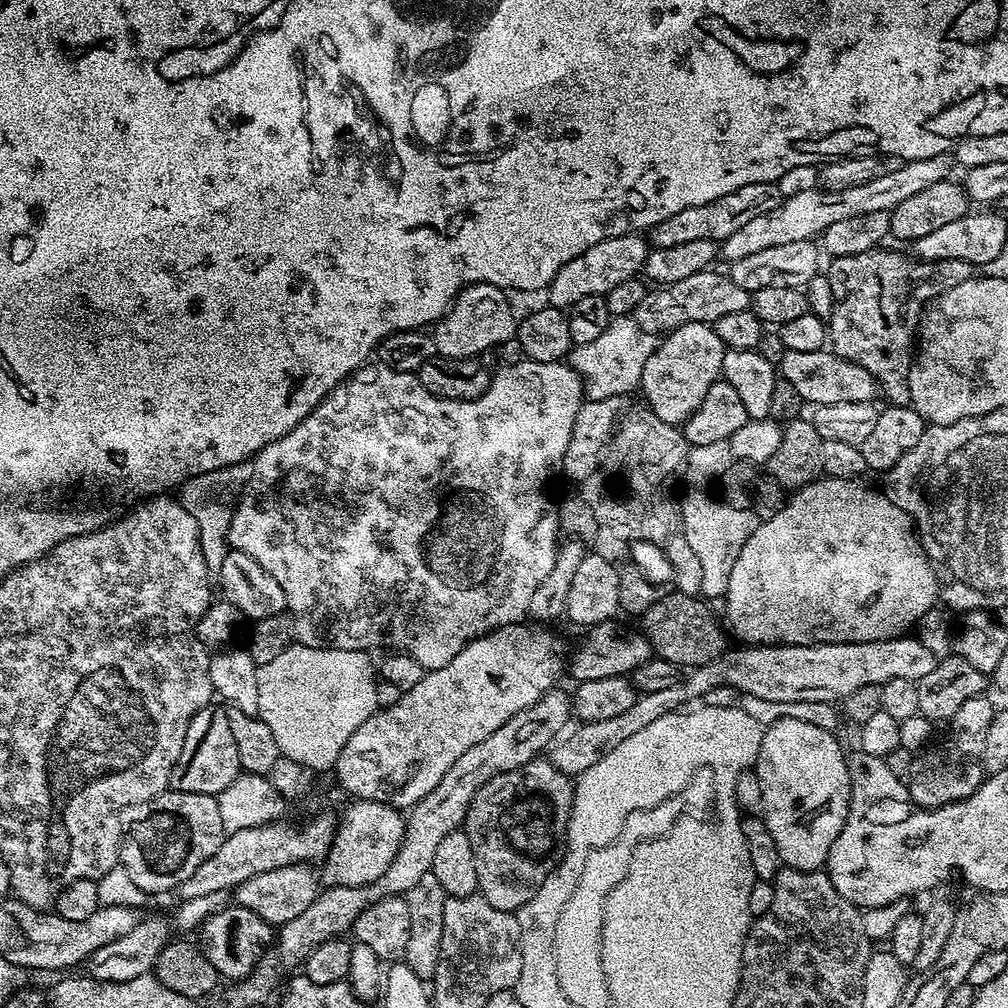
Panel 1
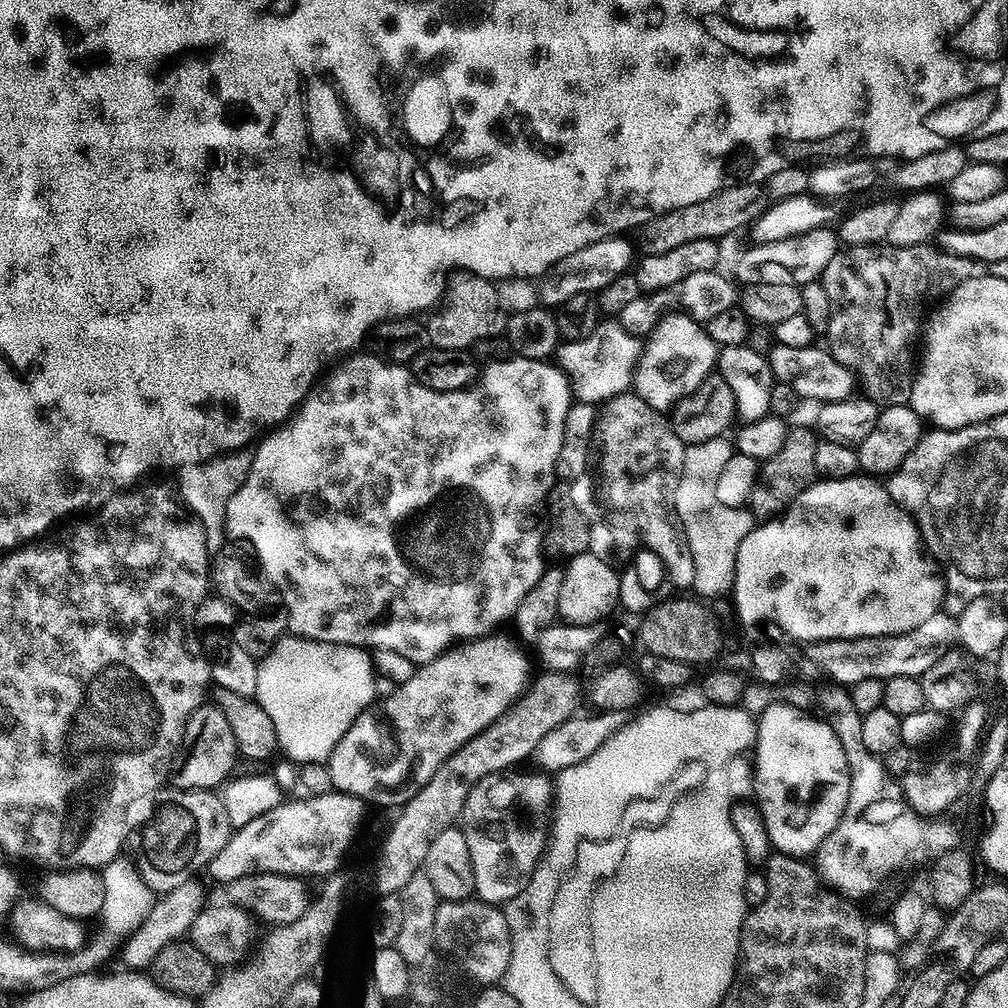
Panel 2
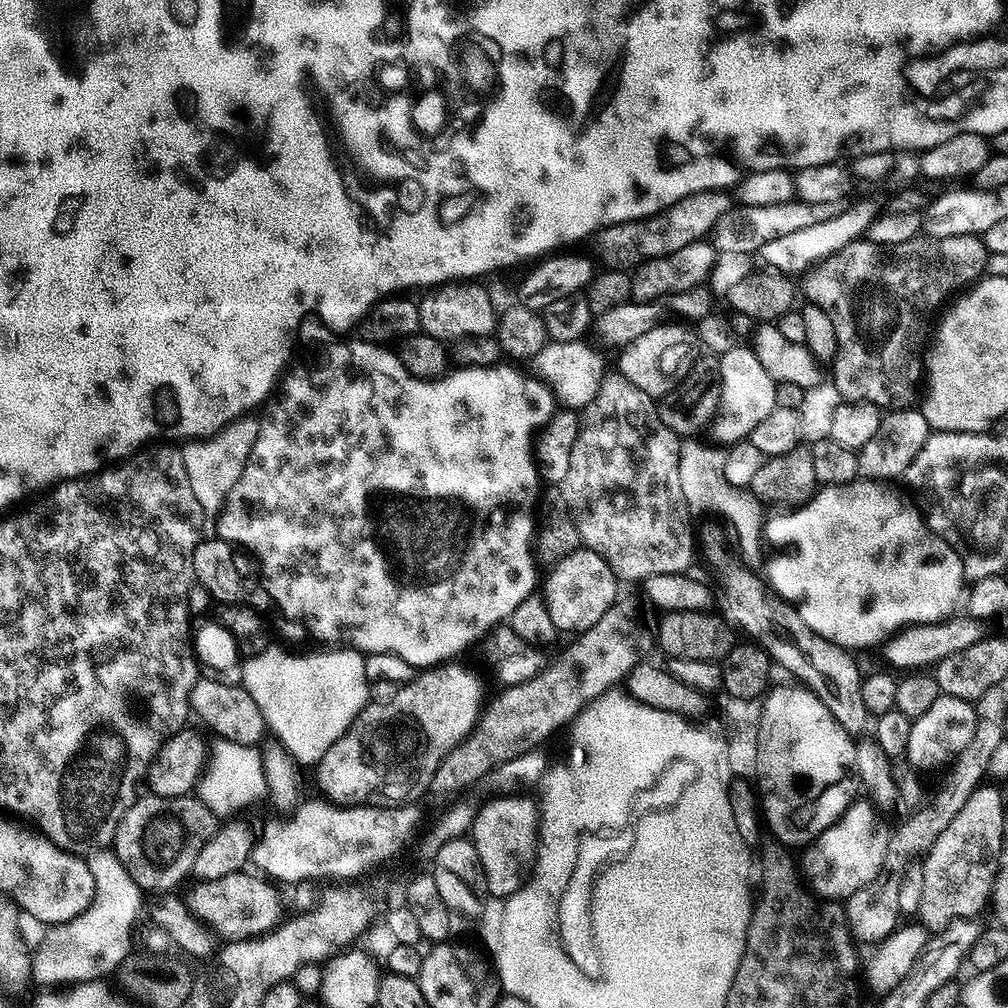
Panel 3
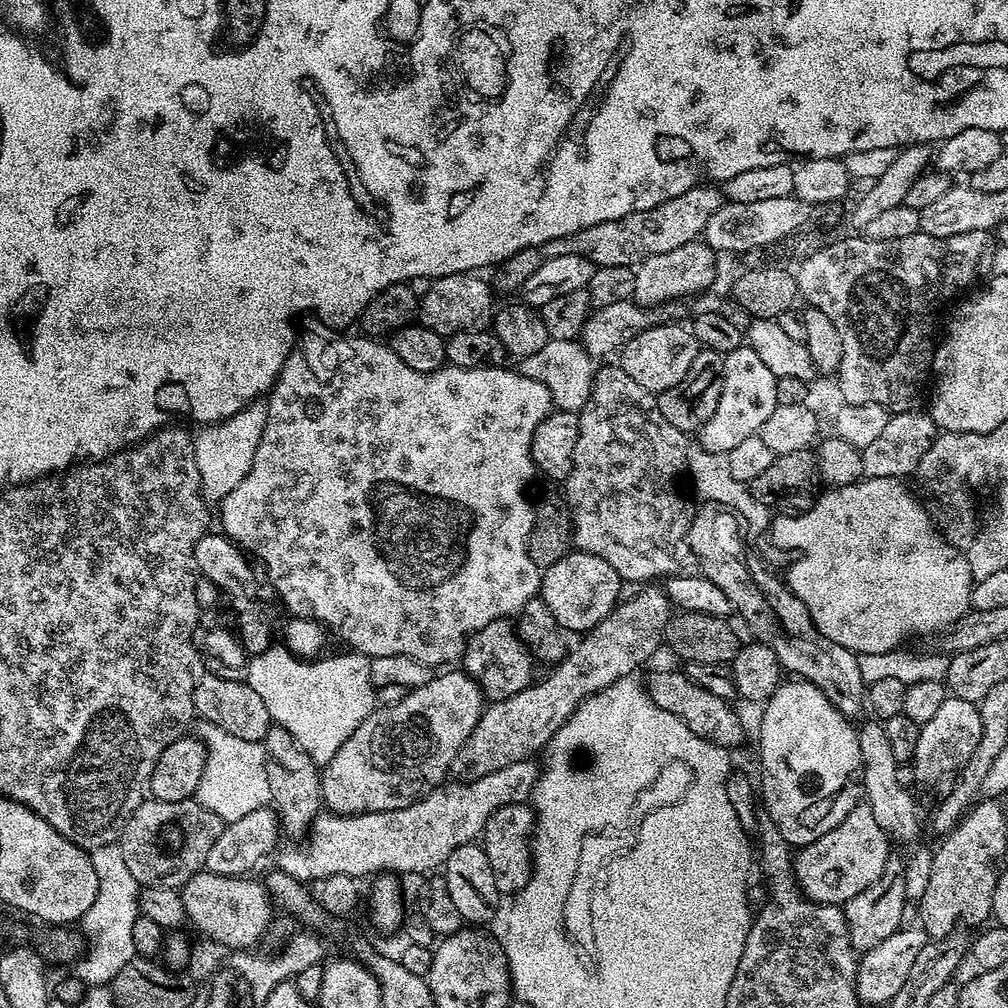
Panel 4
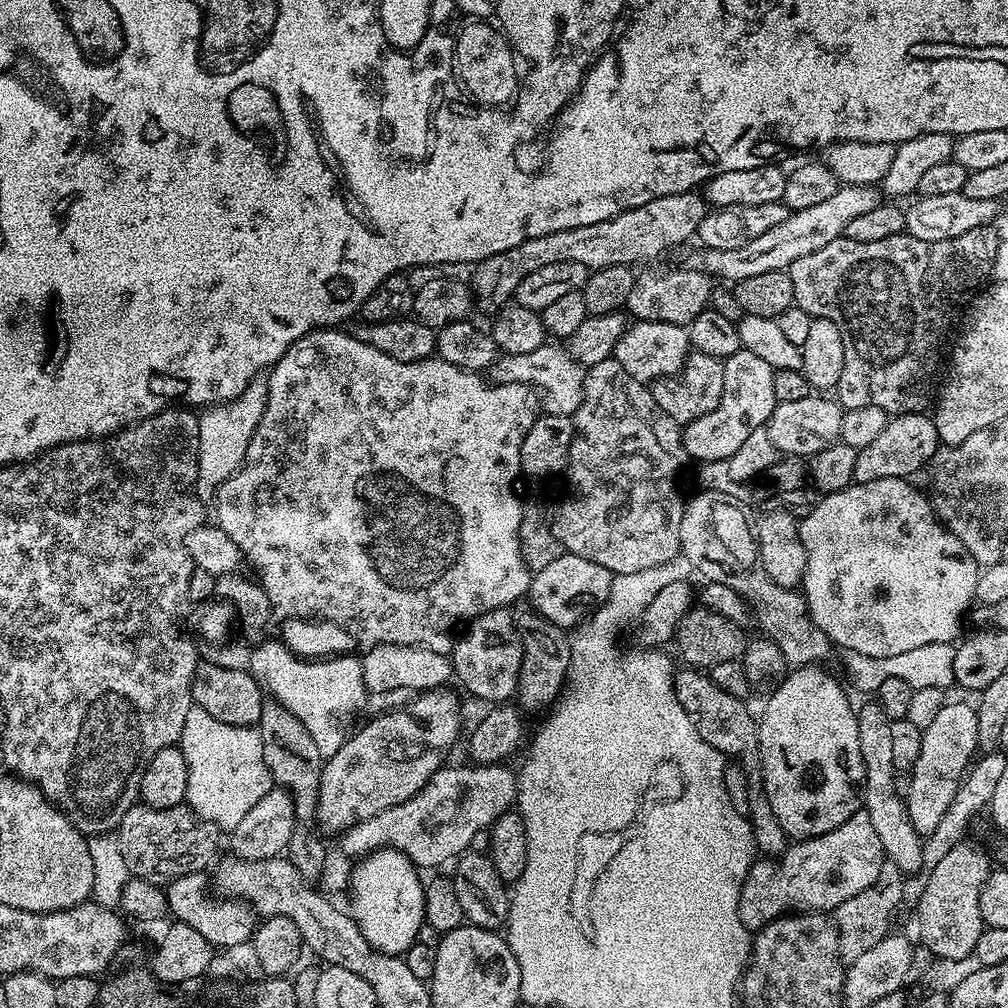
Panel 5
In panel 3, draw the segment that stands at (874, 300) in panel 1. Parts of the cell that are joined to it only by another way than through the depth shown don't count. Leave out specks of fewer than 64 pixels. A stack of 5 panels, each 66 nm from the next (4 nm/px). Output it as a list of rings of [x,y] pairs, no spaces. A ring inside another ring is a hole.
[[[921,234],[915,240],[889,248],[861,238],[842,246],[842,250],[811,269],[803,277],[802,292],[808,295],[809,301],[822,306],[822,310],[830,314],[830,322],[834,322],[836,357],[830,361],[830,368],[836,375],[839,399],[870,402],[882,410],[913,407],[917,403],[918,389],[922,384],[922,353],[930,336],[928,319],[937,315],[938,309],[949,297],[967,289],[985,275],[989,255],[979,235],[939,240]]]

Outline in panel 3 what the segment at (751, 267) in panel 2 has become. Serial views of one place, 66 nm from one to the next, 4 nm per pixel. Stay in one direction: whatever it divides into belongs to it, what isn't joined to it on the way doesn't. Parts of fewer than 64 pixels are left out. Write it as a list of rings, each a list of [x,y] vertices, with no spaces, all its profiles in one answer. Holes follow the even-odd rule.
[[[860,200],[857,204],[852,203],[845,207],[838,218],[826,218],[826,222],[817,222],[815,226],[806,226],[803,230],[794,230],[794,234],[782,234],[782,238],[774,238],[766,242],[758,253],[765,269],[779,272],[789,278],[800,278],[809,270],[821,264],[826,258],[830,258],[842,246],[861,239],[867,233],[869,225],[881,211],[880,204],[876,200]],[[797,276],[797,277],[796,277]]]

